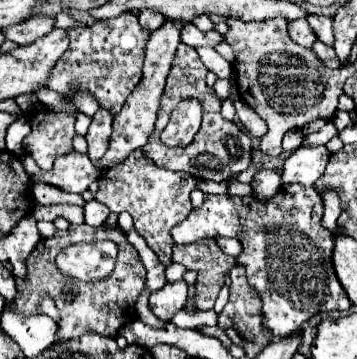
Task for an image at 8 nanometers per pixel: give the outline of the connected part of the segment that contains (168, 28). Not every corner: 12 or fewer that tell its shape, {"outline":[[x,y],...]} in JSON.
{"outline":[[165,22],[145,48],[141,82],[115,116],[101,170],[153,134],[165,78],[181,44]]}

